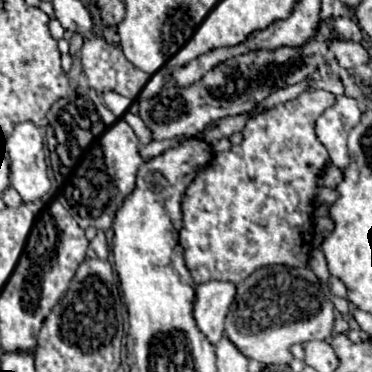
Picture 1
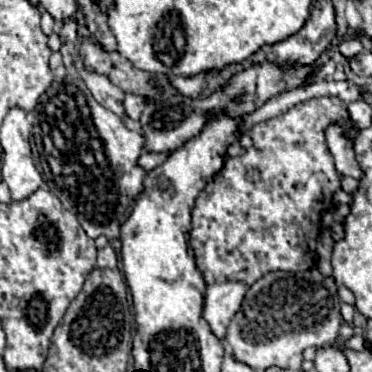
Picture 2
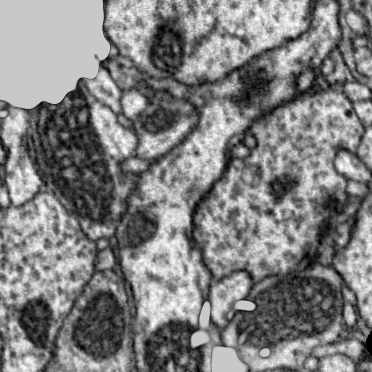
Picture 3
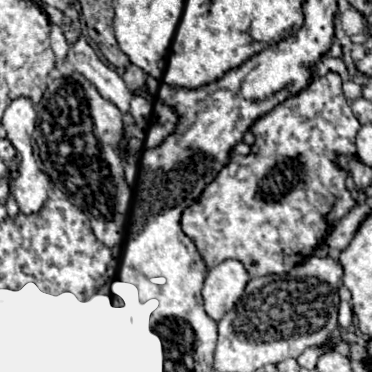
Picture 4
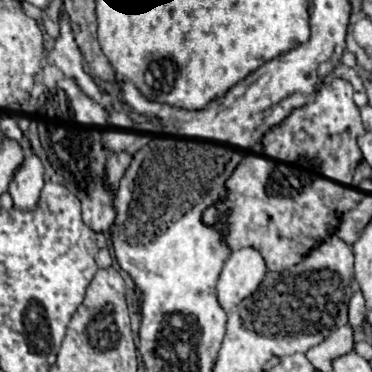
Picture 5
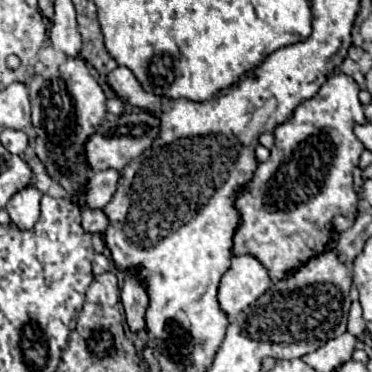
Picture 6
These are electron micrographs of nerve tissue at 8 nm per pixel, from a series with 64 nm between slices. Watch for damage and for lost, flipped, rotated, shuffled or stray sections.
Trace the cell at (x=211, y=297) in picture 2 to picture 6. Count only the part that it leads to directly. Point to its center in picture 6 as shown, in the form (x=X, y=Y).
(x=241, y=287)

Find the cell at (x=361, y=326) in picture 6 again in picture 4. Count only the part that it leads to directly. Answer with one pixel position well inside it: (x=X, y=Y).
(x=346, y=319)

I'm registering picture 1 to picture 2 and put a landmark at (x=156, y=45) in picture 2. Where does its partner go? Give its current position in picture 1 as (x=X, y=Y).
(x=163, y=51)

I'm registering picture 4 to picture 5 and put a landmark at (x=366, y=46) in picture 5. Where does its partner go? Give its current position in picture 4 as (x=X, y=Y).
(x=360, y=37)

